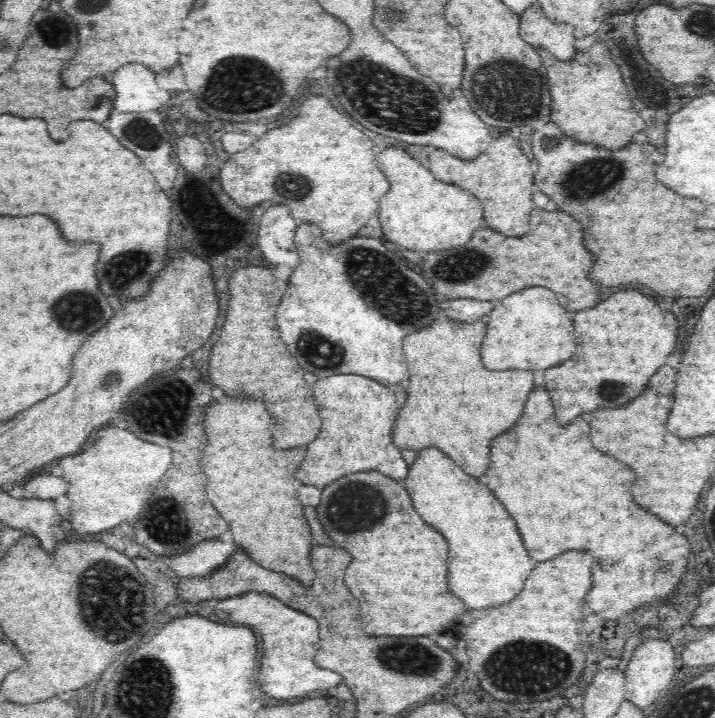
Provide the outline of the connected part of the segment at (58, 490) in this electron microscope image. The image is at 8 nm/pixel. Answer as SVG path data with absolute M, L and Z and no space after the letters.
M44 469L30 476L21 486L23 496L26 498L54 500L62 494L67 494L69 484L58 475L53 475Z

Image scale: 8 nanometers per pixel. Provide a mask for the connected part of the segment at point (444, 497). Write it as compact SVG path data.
M438 448L420 449L416 460L409 467L409 474L402 484L410 493L414 508L428 524L440 530L450 544L448 586L452 594L462 598L468 610L500 606L516 598L516 594L524 588L528 574L532 572L532 568L538 566L538 562L530 558L520 538L520 532L516 528L516 522L510 520L510 514L502 506L502 502L482 482L468 476L444 451Z

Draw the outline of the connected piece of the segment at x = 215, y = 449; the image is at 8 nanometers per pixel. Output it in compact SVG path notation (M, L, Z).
M222 398L214 400L208 406L204 424L208 434L208 444L202 456L202 468L208 478L206 494L208 500L216 506L220 516L230 524L236 544L240 544L252 560L264 568L276 570L300 581L304 587L311 587L315 579L315 570L311 565L312 536L310 526L306 524L302 504L298 500L298 480L294 478L300 462L304 460L306 448L302 450L276 450L270 436L270 412L256 398Z

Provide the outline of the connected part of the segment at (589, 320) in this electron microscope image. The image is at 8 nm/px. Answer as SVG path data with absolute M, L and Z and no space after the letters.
M640 290L616 292L594 308L578 312L574 328L582 340L574 356L546 370L546 388L554 400L556 422L562 426L584 412L624 406L640 396L650 376L664 366L664 360L672 354L678 336L676 316L664 312Z

